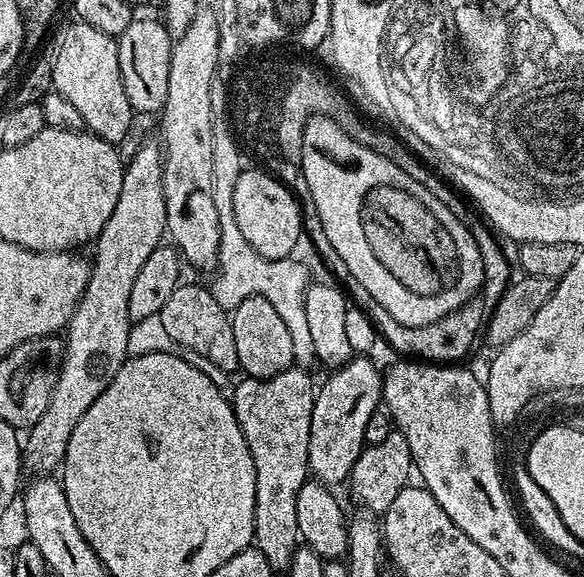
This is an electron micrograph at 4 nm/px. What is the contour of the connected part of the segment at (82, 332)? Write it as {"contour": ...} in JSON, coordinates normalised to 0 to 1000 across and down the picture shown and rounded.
{"contour":[[[272,244],[247,246],[217,276],[209,305],[209,333],[202,333],[202,354],[195,354],[195,367],[188,367],[188,381],[182,381],[182,395],[164,411],[161,432],[164,449],[156,449],[158,475],[130,539],[113,567],[110,586],[110,627],[103,634],[103,650],[92,666],[92,686],[86,686],[86,707],[72,714],[65,735],[45,747],[38,766],[38,808],[55,825],[82,825],[89,813],[101,809],[113,790],[113,776],[120,769],[120,756],[127,756],[127,742],[134,742],[134,728],[147,721],[147,707],[182,679],[188,659],[202,652],[202,638],[219,626],[223,615],[216,603],[216,589],[223,589],[226,542],[223,541],[223,504],[229,499],[229,485],[236,485],[236,471],[243,471],[243,458],[283,418],[288,390],[284,388],[284,340],[277,326],[277,298],[281,296],[281,263]]]}

